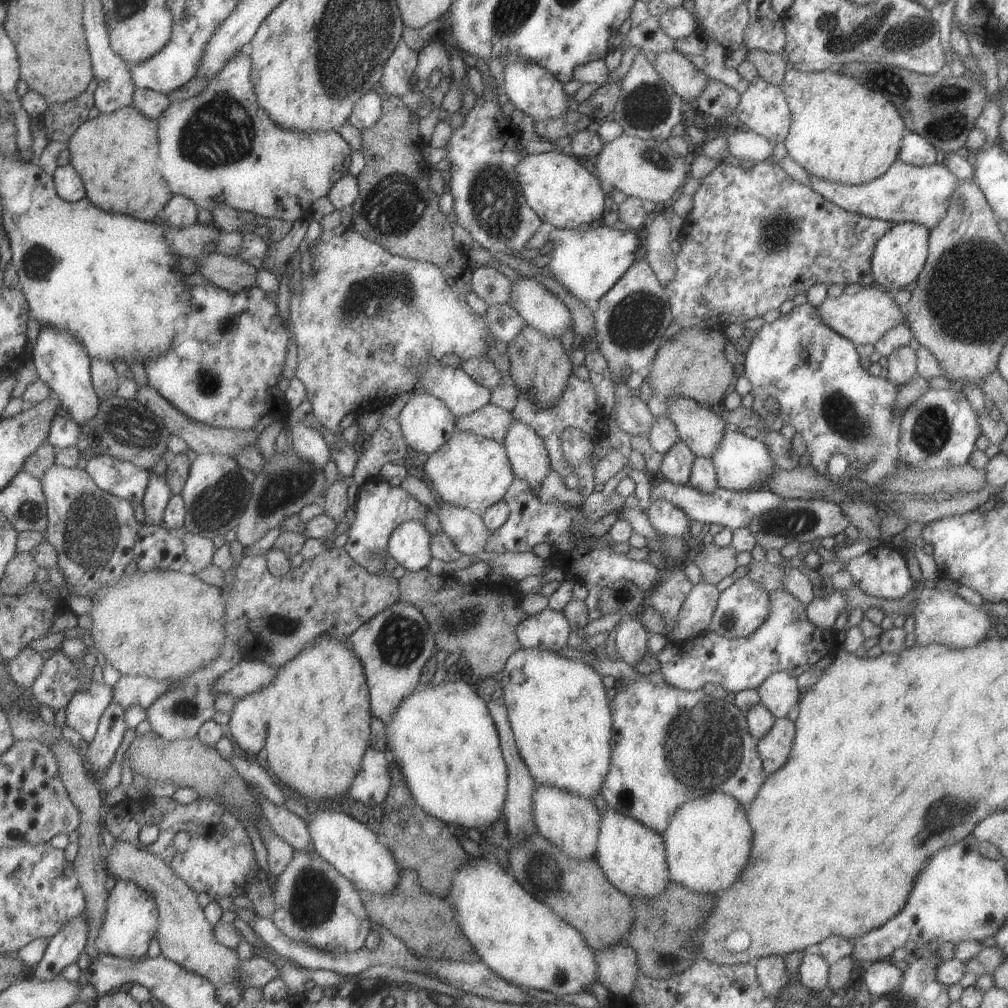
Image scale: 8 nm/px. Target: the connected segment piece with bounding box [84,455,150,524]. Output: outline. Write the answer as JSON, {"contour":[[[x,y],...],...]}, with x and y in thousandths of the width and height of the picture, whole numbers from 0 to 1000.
{"contour":[[[108,451],[90,453],[83,465],[100,486],[127,496],[132,503],[135,516],[145,520],[141,494],[149,473],[146,465],[116,456]]]}

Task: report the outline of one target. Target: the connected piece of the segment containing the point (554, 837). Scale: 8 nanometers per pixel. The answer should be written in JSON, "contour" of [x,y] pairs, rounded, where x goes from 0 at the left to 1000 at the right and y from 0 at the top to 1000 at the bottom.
{"contour":[[[533,777],[530,781],[528,809],[533,826],[549,836],[561,849],[573,854],[590,853],[595,810],[588,794]]]}

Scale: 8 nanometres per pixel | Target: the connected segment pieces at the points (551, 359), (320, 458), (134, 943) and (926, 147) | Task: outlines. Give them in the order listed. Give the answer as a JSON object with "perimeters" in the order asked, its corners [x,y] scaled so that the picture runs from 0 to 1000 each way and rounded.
{"perimeters":[[[[521,321],[501,341],[501,349],[506,359],[506,375],[515,389],[536,404],[547,404],[555,397],[563,374],[569,370],[563,350],[559,346],[555,334],[541,333],[529,323]]],[[[295,420],[287,424],[290,431],[290,446],[302,457],[308,458],[313,464],[320,468],[320,463],[327,455],[324,440],[320,438],[316,428]]],[[[116,872],[112,882],[107,886],[104,898],[104,907],[101,909],[97,923],[99,938],[106,947],[118,950],[143,950],[146,944],[148,933],[154,929],[157,920],[157,901],[154,894],[142,882],[139,882],[133,875]]],[[[899,131],[894,136],[891,158],[909,166],[917,166],[934,159],[934,153],[915,135]]]]}

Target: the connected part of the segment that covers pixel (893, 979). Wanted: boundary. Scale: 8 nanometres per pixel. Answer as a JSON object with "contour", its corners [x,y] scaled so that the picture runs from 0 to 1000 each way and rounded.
{"contour":[[[874,951],[866,953],[856,964],[856,975],[864,990],[884,985],[894,974],[895,964],[888,959],[885,952]]]}

